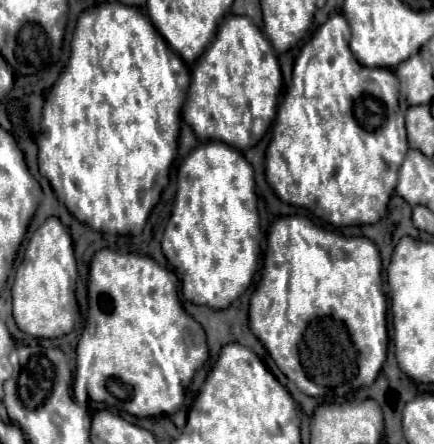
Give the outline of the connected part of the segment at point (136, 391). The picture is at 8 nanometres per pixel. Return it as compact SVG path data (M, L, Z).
M109 248L95 252L91 260L89 284L87 284L87 290L89 290L87 324L83 328L83 334L75 350L77 352L75 372L77 372L77 378L87 380L87 390L91 400L107 402L109 406L115 406L117 410L125 410L141 418L173 414L181 406L189 382L193 380L197 368L209 356L209 348L205 340L205 330L195 318L191 318L183 310L179 302L177 282L179 280L173 270L159 266L149 256L119 254Z

